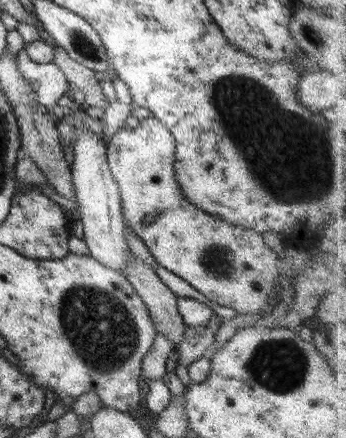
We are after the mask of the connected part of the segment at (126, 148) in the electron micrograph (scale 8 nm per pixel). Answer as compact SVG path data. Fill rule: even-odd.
M148 118L133 130L120 128L111 134L105 144L105 151L110 174L119 188L123 219L146 246L152 258L209 301L229 306L238 314L256 314L269 300L268 294L274 290L277 282L277 254L266 248L260 233L214 218L184 198L174 178L175 138L168 127L158 122L158 119ZM146 214L154 214L154 220L149 224L144 223Z

